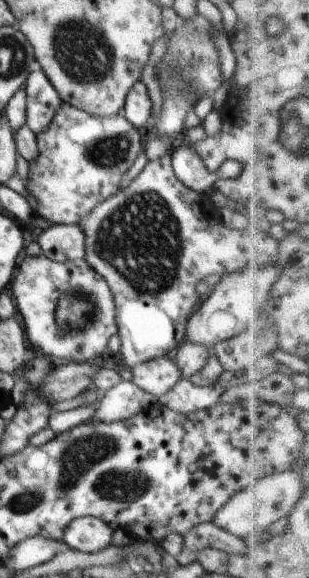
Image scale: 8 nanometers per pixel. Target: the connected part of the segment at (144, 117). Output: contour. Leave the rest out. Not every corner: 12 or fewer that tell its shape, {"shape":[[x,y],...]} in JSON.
{"shape":[[140,80],[126,95],[122,114],[141,131],[152,116],[146,85]]}

